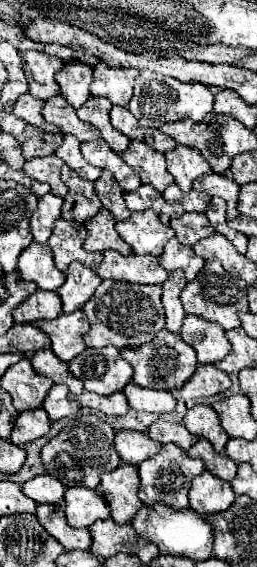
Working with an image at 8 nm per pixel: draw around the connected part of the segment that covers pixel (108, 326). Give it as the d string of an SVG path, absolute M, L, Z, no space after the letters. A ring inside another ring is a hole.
M102 280L94 296L82 308L90 324L90 330L84 336L84 344L94 348L102 346L134 348L152 340L164 328L164 308L160 302L160 294L162 294L160 286L140 286L116 280Z

